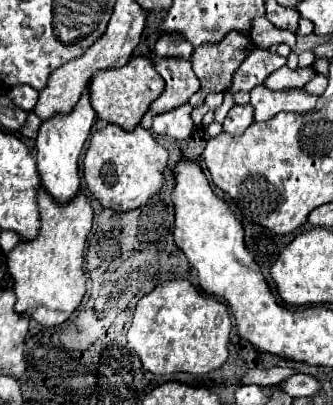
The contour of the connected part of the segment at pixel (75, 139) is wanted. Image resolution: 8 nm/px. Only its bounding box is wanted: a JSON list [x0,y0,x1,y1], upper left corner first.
[36,91,96,203]

